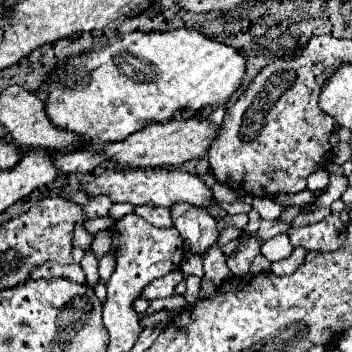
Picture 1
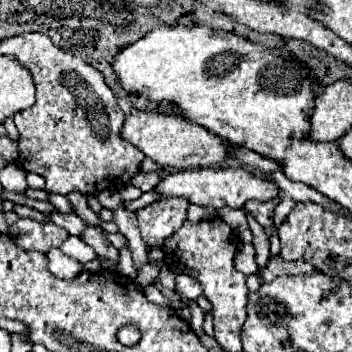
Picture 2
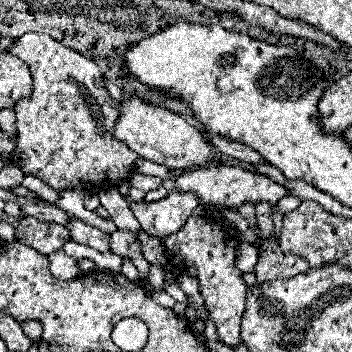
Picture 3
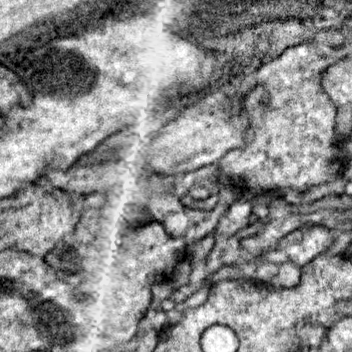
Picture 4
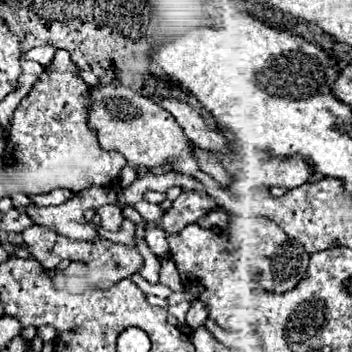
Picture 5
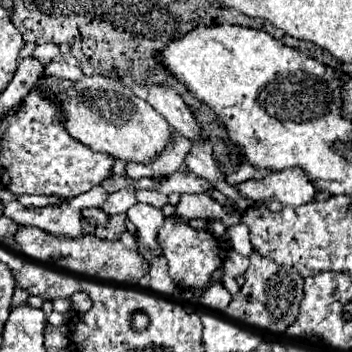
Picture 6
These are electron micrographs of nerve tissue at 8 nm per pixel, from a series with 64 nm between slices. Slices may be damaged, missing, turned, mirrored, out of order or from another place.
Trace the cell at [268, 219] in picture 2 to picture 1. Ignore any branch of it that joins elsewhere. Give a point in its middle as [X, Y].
[97, 206]

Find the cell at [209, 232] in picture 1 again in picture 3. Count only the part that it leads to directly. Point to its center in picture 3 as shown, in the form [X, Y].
[157, 219]

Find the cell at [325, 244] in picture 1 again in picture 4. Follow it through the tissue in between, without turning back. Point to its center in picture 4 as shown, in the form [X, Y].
[304, 242]

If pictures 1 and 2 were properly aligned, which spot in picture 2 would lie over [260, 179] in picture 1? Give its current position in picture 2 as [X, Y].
[91, 179]

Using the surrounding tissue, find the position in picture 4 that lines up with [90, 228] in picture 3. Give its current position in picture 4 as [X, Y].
[260, 235]

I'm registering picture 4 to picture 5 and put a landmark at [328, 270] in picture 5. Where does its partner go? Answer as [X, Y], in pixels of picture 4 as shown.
[24, 272]

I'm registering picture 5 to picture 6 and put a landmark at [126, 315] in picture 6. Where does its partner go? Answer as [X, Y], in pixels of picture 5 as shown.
[120, 339]

